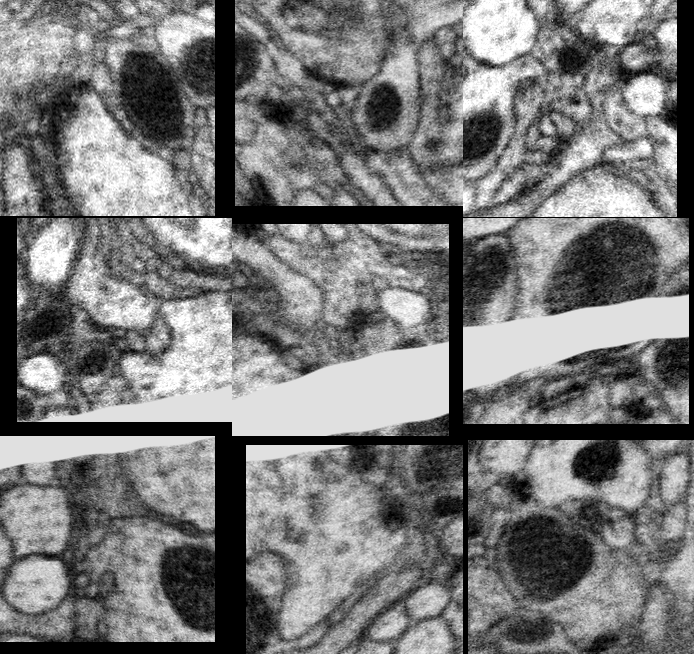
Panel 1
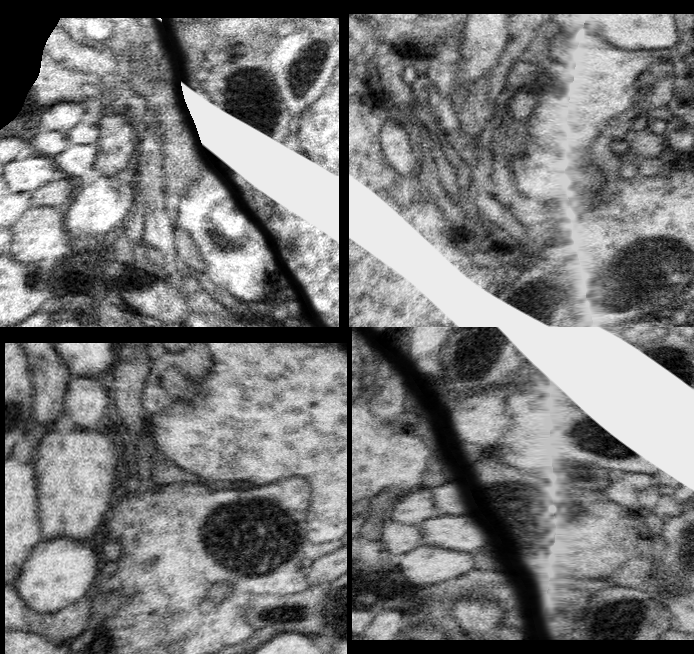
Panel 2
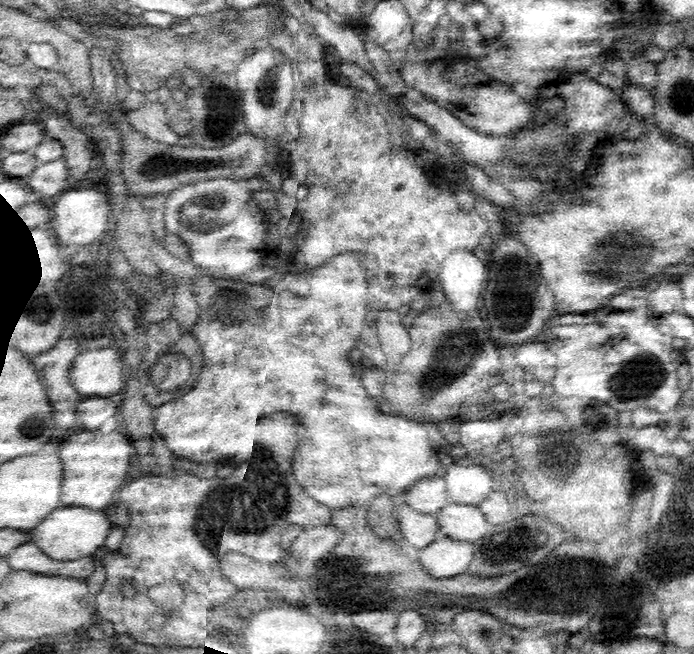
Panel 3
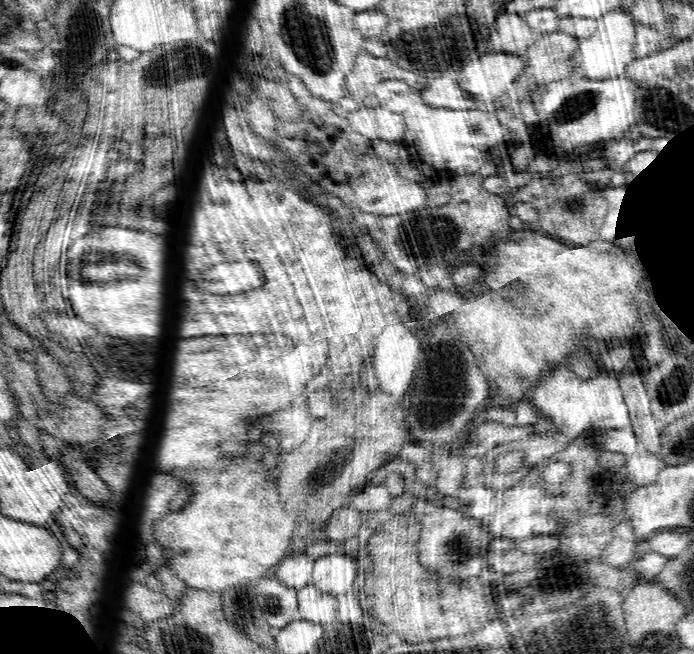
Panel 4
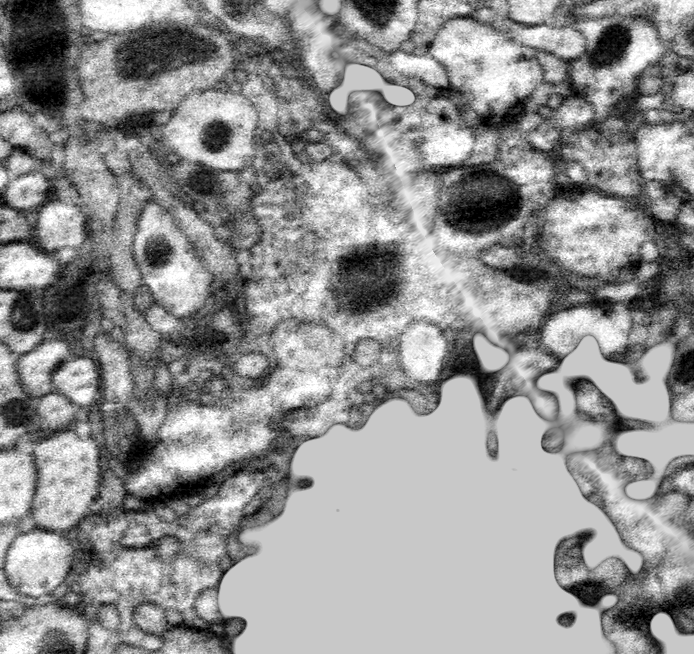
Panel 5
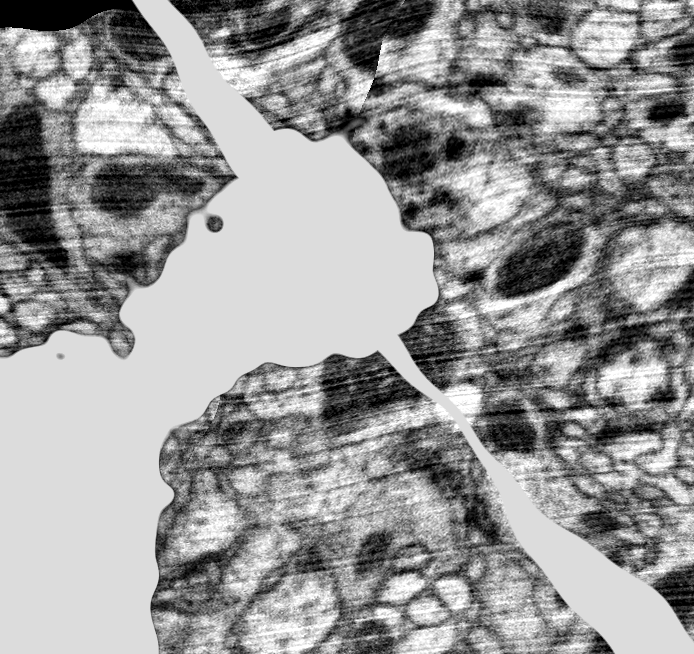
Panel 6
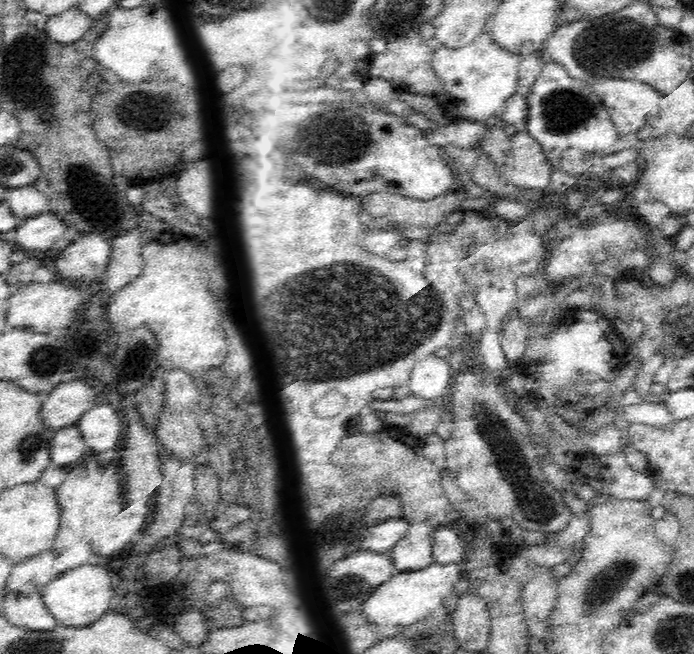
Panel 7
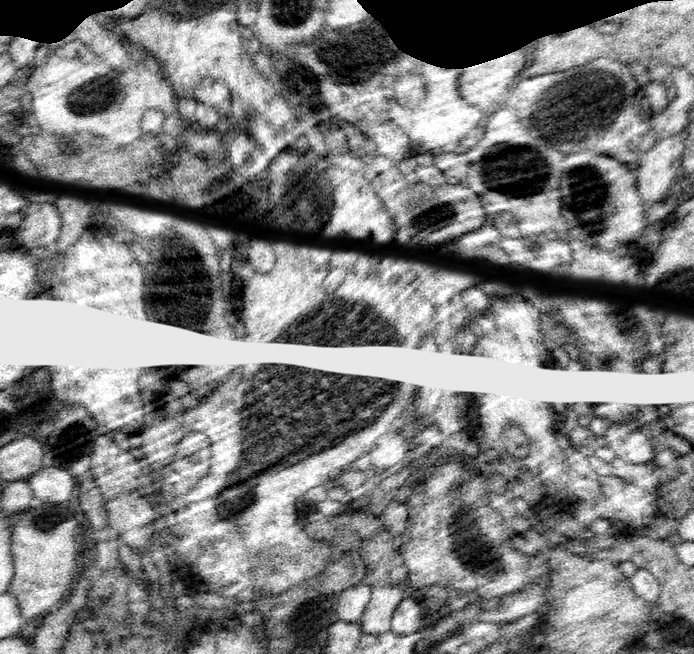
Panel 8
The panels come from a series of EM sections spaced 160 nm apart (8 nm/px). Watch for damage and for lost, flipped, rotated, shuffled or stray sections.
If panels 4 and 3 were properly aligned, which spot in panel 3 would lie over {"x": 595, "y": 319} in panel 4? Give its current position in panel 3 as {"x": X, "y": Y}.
{"x": 666, "y": 239}

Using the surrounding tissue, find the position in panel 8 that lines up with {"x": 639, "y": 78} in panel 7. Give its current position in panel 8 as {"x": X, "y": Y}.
{"x": 603, "y": 138}

